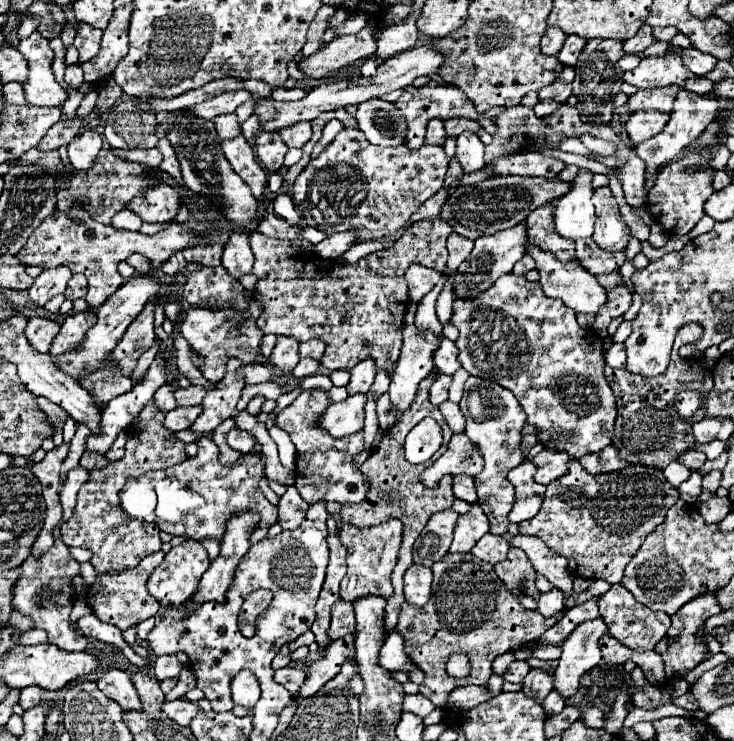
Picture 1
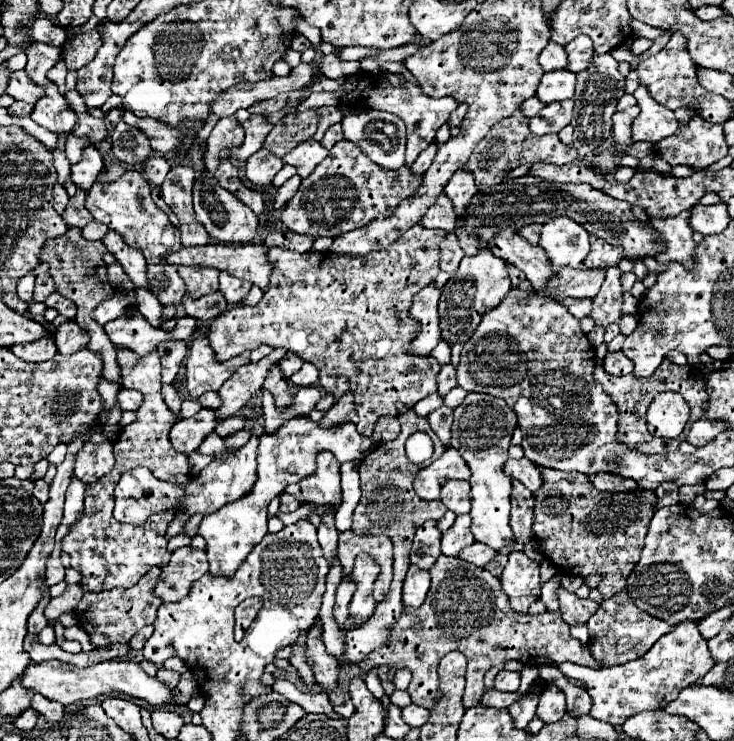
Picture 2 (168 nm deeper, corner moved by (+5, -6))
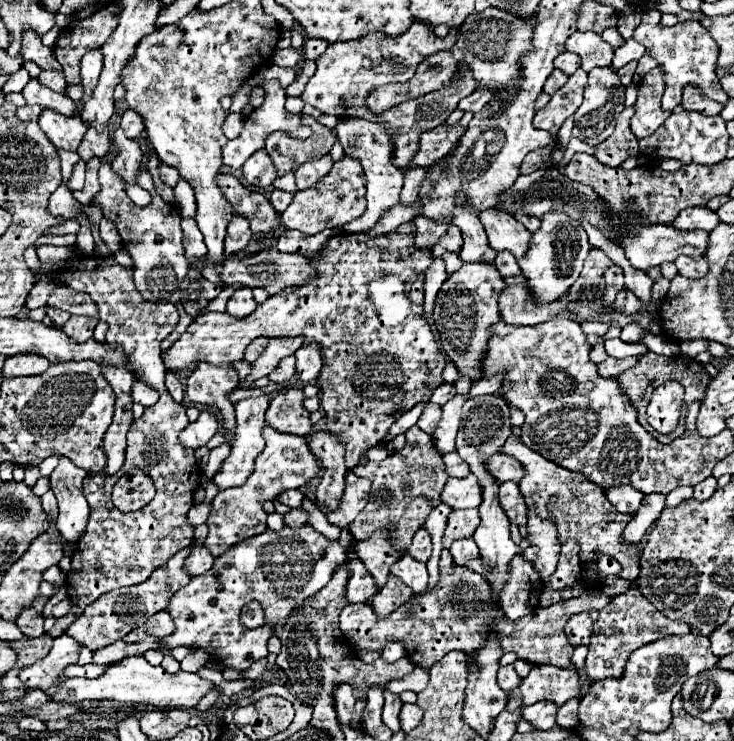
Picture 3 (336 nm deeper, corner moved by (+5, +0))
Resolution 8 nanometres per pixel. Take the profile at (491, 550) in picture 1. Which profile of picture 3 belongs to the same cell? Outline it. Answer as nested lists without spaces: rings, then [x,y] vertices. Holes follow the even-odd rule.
[[[458,539],[450,547],[452,559],[456,565],[466,565],[470,559],[478,559],[478,547],[474,545],[474,539]]]

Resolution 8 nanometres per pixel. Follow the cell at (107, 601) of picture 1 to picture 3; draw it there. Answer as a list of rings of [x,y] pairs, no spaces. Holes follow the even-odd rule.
[[[190,547],[178,551],[166,565],[162,565],[160,569],[156,569],[152,573],[152,577],[144,583],[132,585],[132,587],[122,587],[122,589],[114,589],[106,595],[102,595],[98,601],[94,601],[92,605],[88,605],[82,613],[82,617],[78,621],[74,621],[68,629],[68,635],[74,637],[76,641],[82,641],[90,651],[102,649],[106,645],[112,645],[114,641],[122,639],[124,635],[128,635],[130,631],[138,629],[148,617],[152,617],[158,611],[168,609],[168,601],[170,597],[182,589],[184,585],[190,583],[192,575],[188,575],[182,565],[186,559],[186,553],[190,553]]]

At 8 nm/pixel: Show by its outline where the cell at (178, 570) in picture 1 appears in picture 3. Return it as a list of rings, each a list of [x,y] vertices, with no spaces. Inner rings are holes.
[[[194,543],[194,549],[190,553],[190,557],[186,559],[186,571],[190,575],[202,575],[206,573],[210,567],[214,565],[214,557],[208,553],[208,549],[200,543]]]

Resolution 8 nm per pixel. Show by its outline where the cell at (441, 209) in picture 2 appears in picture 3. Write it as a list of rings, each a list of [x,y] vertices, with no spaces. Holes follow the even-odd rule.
[[[416,217],[414,219],[416,225],[416,239],[414,239],[414,247],[416,249],[432,249],[434,243],[440,239],[440,235],[448,229],[448,223],[440,223],[440,221],[432,221],[426,217]]]

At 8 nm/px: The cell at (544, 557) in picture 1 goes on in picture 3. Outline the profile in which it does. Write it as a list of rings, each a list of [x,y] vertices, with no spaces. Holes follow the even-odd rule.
[[[598,611],[590,613],[580,613],[580,615],[574,615],[568,625],[566,625],[566,637],[570,639],[570,645],[572,647],[578,647],[578,645],[590,645],[590,637],[592,637],[592,625],[594,625],[594,619],[592,615],[596,615],[598,619]]]

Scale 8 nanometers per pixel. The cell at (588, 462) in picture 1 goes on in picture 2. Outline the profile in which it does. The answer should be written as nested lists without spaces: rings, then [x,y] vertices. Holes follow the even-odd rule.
[[[590,475],[590,481],[598,491],[632,491],[636,487],[634,479],[626,479],[620,475]]]

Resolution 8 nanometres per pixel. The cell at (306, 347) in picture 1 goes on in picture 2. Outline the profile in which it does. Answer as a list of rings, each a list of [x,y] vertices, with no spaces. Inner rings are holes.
[[[286,353],[284,357],[282,357],[282,361],[280,361],[280,367],[282,367],[282,371],[284,371],[284,375],[286,377],[290,377],[292,373],[296,373],[300,367],[302,367],[302,357],[298,357],[298,355],[294,355],[294,353]]]

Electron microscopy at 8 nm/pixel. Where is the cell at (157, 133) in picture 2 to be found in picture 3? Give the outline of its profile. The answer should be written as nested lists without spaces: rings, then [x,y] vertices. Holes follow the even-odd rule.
[[[126,109],[126,111],[124,111],[122,121],[120,121],[120,127],[122,127],[122,131],[126,133],[126,137],[130,137],[130,139],[136,139],[136,137],[144,131],[142,117],[138,117],[138,113],[134,113],[132,109]]]

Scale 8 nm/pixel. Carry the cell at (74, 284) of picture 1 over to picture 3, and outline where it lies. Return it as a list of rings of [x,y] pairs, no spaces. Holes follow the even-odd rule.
[[[46,307],[46,315],[52,319],[54,327],[60,327],[62,323],[66,323],[70,319],[70,313],[60,311],[60,309],[54,309],[54,307]]]

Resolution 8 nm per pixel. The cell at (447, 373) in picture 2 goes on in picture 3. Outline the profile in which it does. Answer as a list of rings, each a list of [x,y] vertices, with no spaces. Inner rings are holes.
[[[444,383],[442,387],[438,387],[436,391],[434,391],[434,395],[432,395],[432,403],[438,403],[440,407],[446,403],[446,401],[450,401],[452,397],[456,395],[456,387],[454,385],[448,385],[448,383]]]

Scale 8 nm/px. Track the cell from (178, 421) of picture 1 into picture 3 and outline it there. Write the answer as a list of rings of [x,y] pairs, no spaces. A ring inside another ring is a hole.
[[[202,411],[196,423],[190,423],[184,431],[180,431],[180,443],[186,445],[188,449],[198,449],[214,437],[216,429],[218,429],[218,423],[214,415],[208,411]]]

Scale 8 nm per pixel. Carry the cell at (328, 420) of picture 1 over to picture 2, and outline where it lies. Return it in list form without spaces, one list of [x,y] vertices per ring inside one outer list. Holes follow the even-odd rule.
[[[296,417],[284,423],[276,433],[264,433],[258,447],[258,481],[254,489],[246,497],[204,517],[200,523],[198,535],[206,539],[210,575],[234,575],[254,545],[268,533],[268,503],[280,495],[286,485],[298,483],[302,477],[314,473],[314,457],[318,451],[332,451],[340,463],[346,463],[354,459],[362,461],[374,447],[374,439],[360,435],[350,421],[342,423],[342,427],[318,427],[310,417]]]

